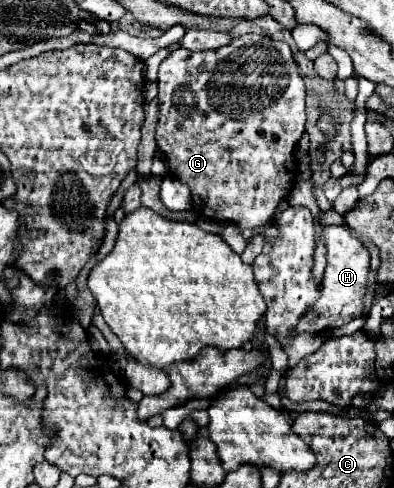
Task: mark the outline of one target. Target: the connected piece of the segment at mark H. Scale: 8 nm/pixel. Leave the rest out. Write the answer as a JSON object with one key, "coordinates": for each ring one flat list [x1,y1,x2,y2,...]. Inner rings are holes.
{"coordinates":[[324,226,322,232,326,236,326,248,328,248,326,252,328,266,322,278,324,290,318,304,310,312,306,312,306,316,302,316,302,320,298,322,298,328,294,330,296,334,302,332,322,334,326,330,340,328,354,318,362,318,368,312,364,306,364,294,368,292,368,270,370,270,368,248,342,226]]}

